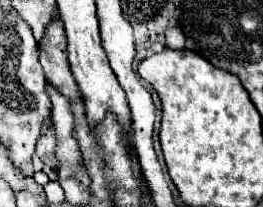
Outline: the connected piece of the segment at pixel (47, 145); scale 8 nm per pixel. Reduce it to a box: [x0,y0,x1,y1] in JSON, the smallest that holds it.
[37,117,59,165]

